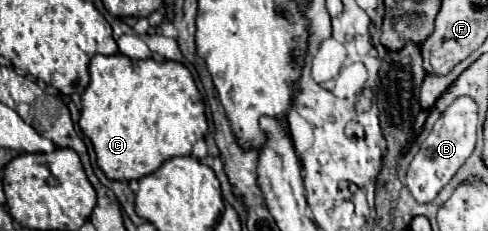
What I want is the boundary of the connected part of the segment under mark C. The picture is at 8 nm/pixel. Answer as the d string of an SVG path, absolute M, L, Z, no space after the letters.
M121 53L115 55L97 55L89 65L91 83L83 93L83 109L79 127L85 137L91 139L97 165L105 173L107 179L115 181L131 181L141 179L157 171L167 159L177 155L191 155L191 147L195 141L203 139L208 130L203 97L195 85L193 75L183 63L177 61L135 61Z

